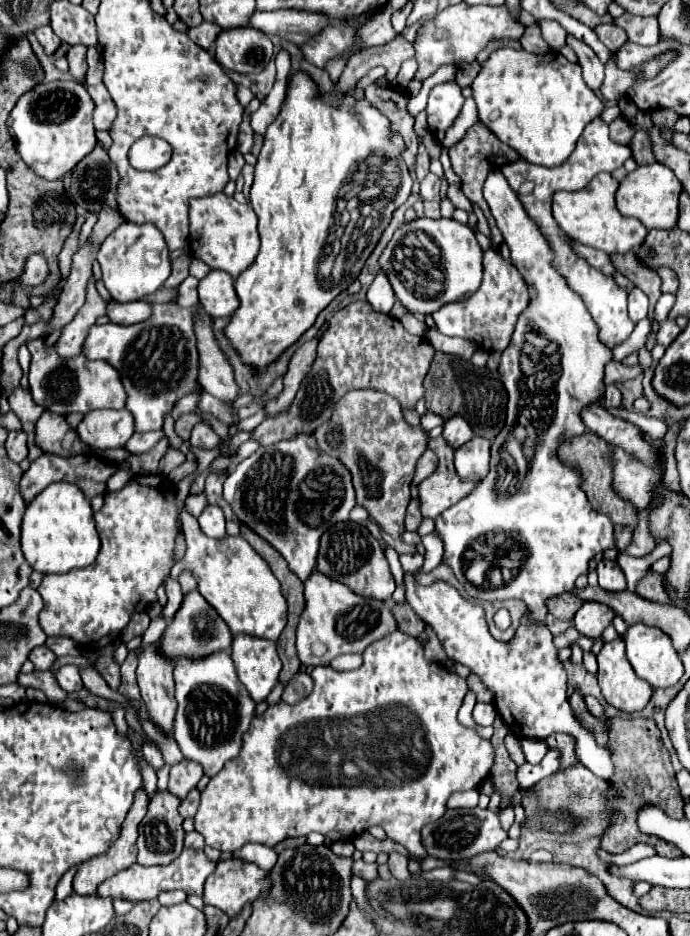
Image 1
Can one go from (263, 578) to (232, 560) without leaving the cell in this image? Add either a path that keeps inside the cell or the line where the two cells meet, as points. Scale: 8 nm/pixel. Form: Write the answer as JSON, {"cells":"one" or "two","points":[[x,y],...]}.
{"cells":"one","points":[[256,580]]}

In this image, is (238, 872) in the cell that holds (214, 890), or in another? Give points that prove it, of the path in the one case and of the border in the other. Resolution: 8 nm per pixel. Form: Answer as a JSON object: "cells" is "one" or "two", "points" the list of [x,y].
{"cells":"one","points":[[225,885]]}

